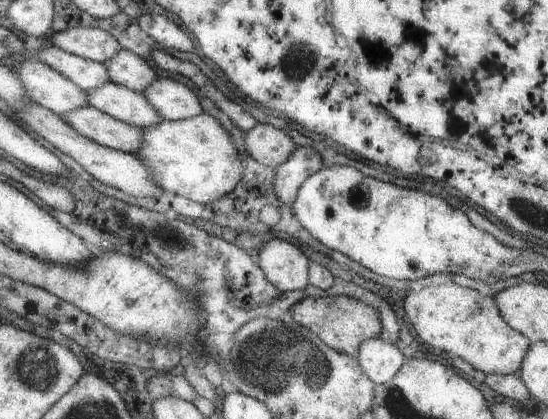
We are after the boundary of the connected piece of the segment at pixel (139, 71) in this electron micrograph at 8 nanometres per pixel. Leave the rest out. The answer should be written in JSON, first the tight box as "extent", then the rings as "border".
{"extent":[106,49,159,92],"border":[[[129,49],[117,52],[117,56],[113,56],[106,65],[111,81],[139,92],[145,92],[155,80],[159,80],[159,76],[143,60],[143,56]]]}

